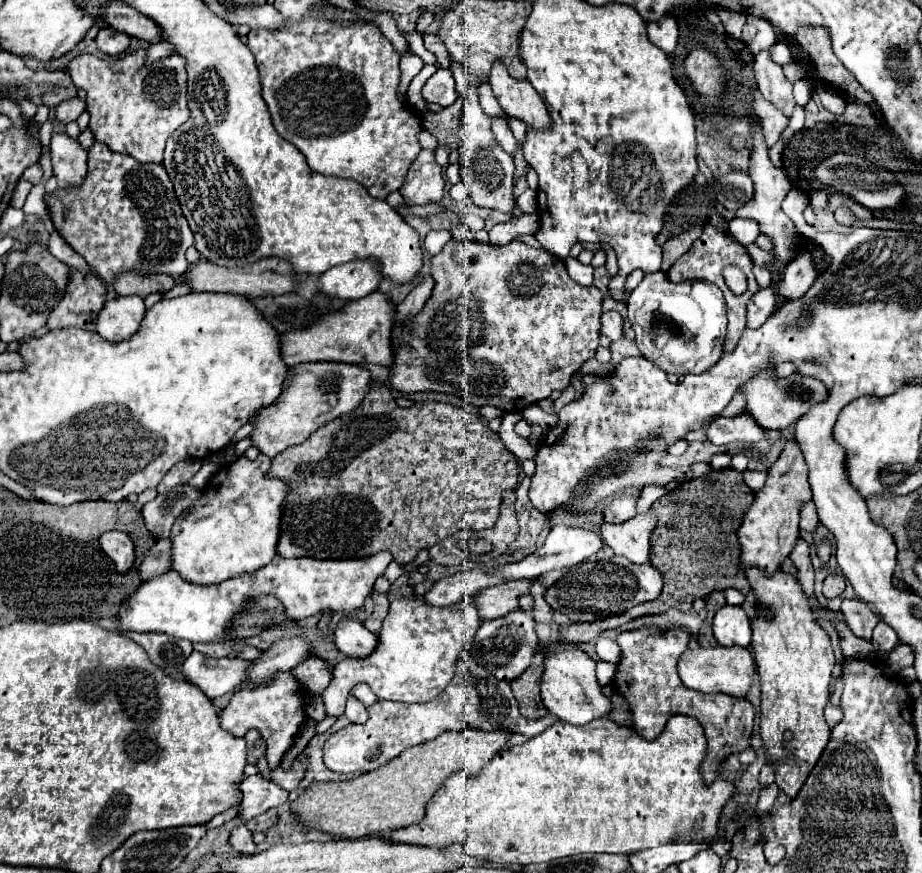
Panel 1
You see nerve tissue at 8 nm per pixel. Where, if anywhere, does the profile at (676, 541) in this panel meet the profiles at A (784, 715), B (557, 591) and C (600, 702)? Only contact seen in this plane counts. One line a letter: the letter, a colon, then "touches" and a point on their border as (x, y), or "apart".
A: touches (747, 580)
B: touches (636, 605)
C: touches (567, 644)

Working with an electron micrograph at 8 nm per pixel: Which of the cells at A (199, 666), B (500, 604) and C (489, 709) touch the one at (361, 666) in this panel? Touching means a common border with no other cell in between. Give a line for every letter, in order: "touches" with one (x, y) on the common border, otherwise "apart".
A: apart
B: touches (477, 609)
C: touches (430, 699)

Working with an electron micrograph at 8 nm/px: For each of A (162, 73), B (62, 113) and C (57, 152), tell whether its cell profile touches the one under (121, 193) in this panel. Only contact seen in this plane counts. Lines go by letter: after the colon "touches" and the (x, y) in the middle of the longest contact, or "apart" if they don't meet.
A: touches (126, 155)
B: apart
C: touches (82, 179)

